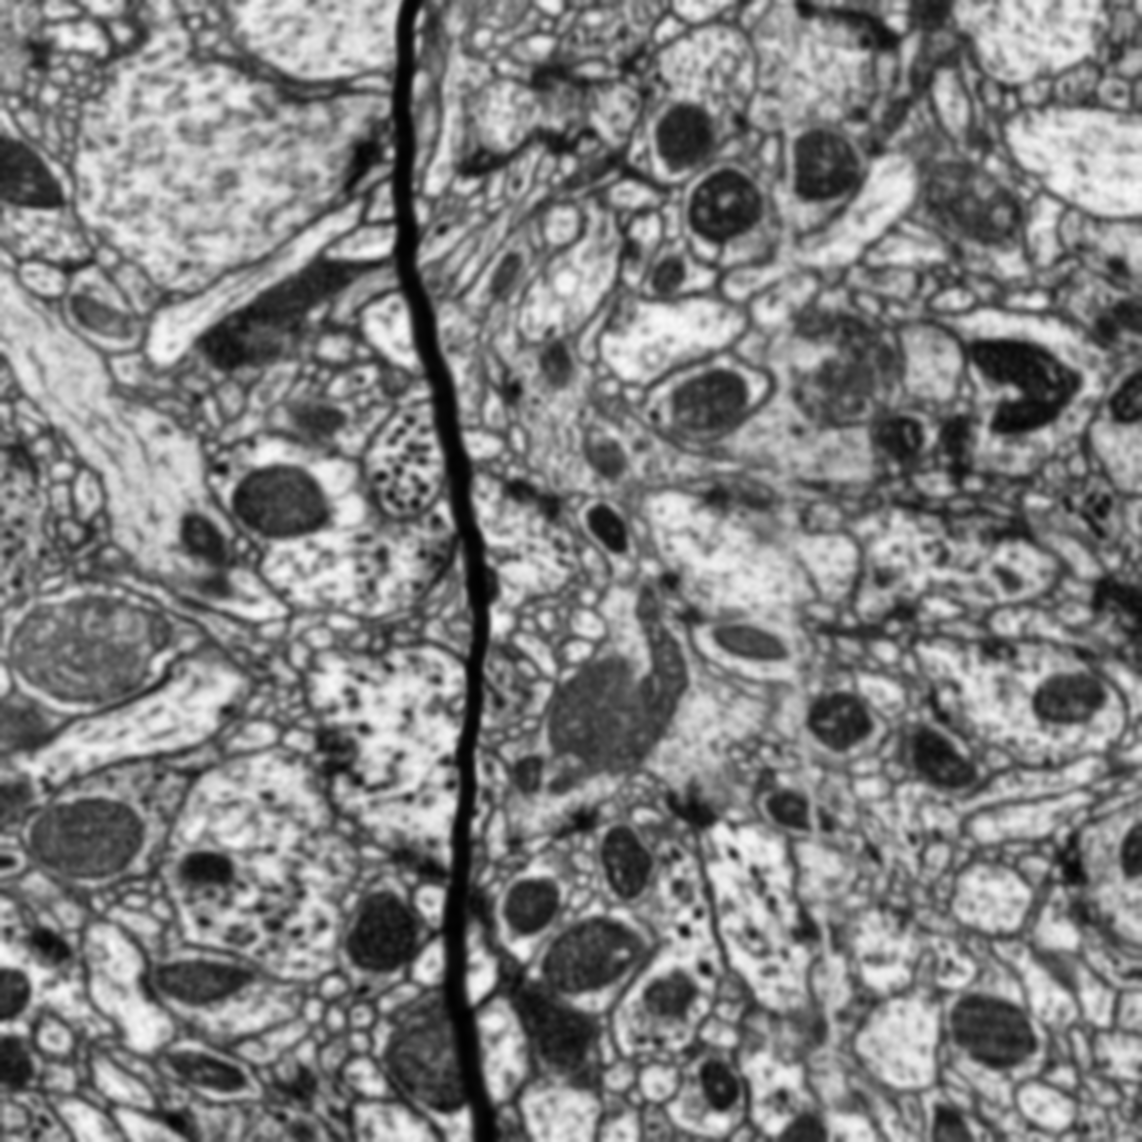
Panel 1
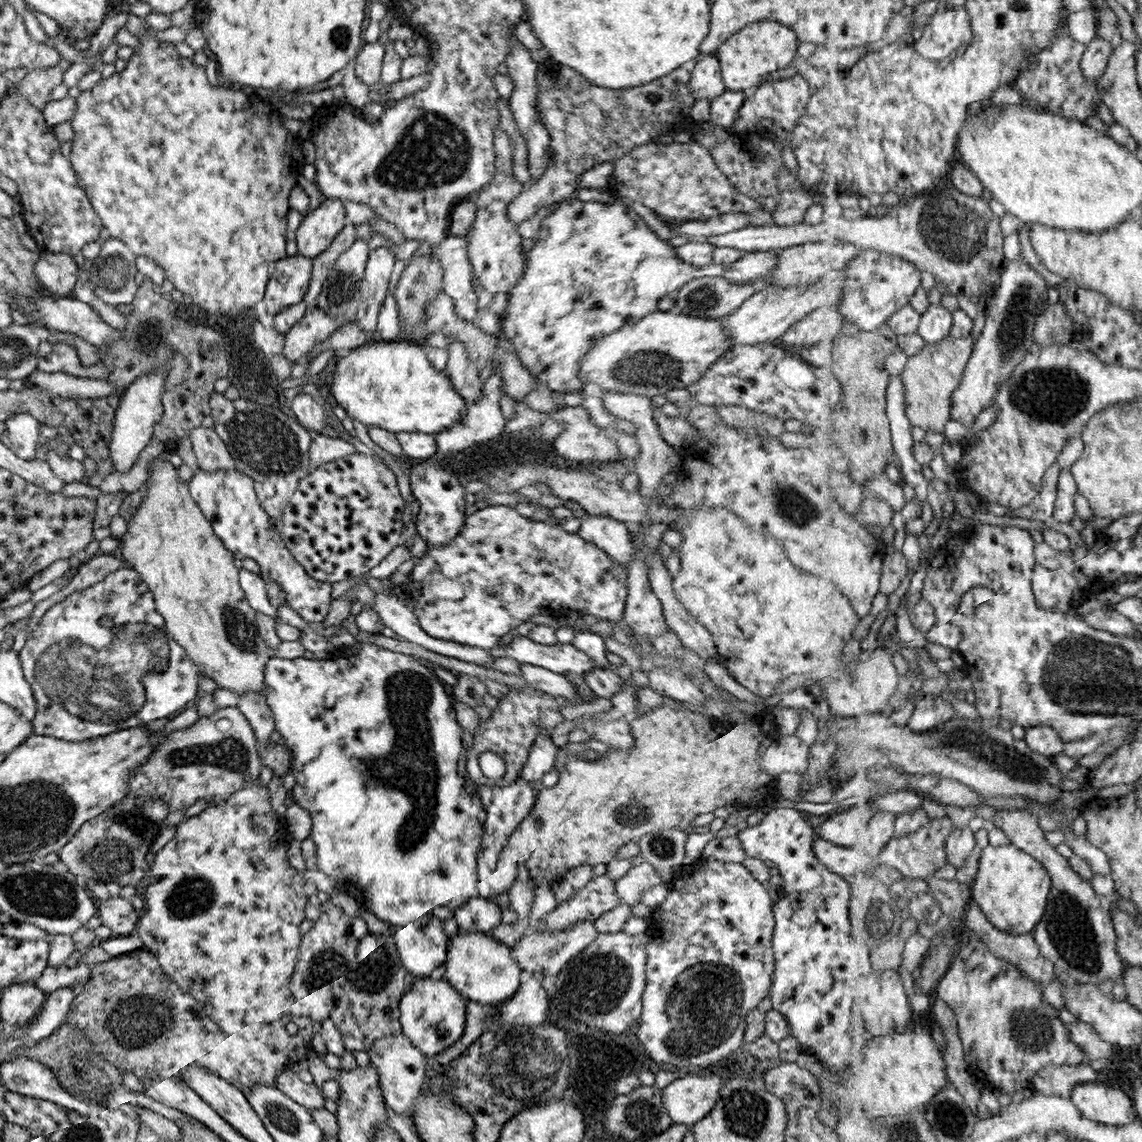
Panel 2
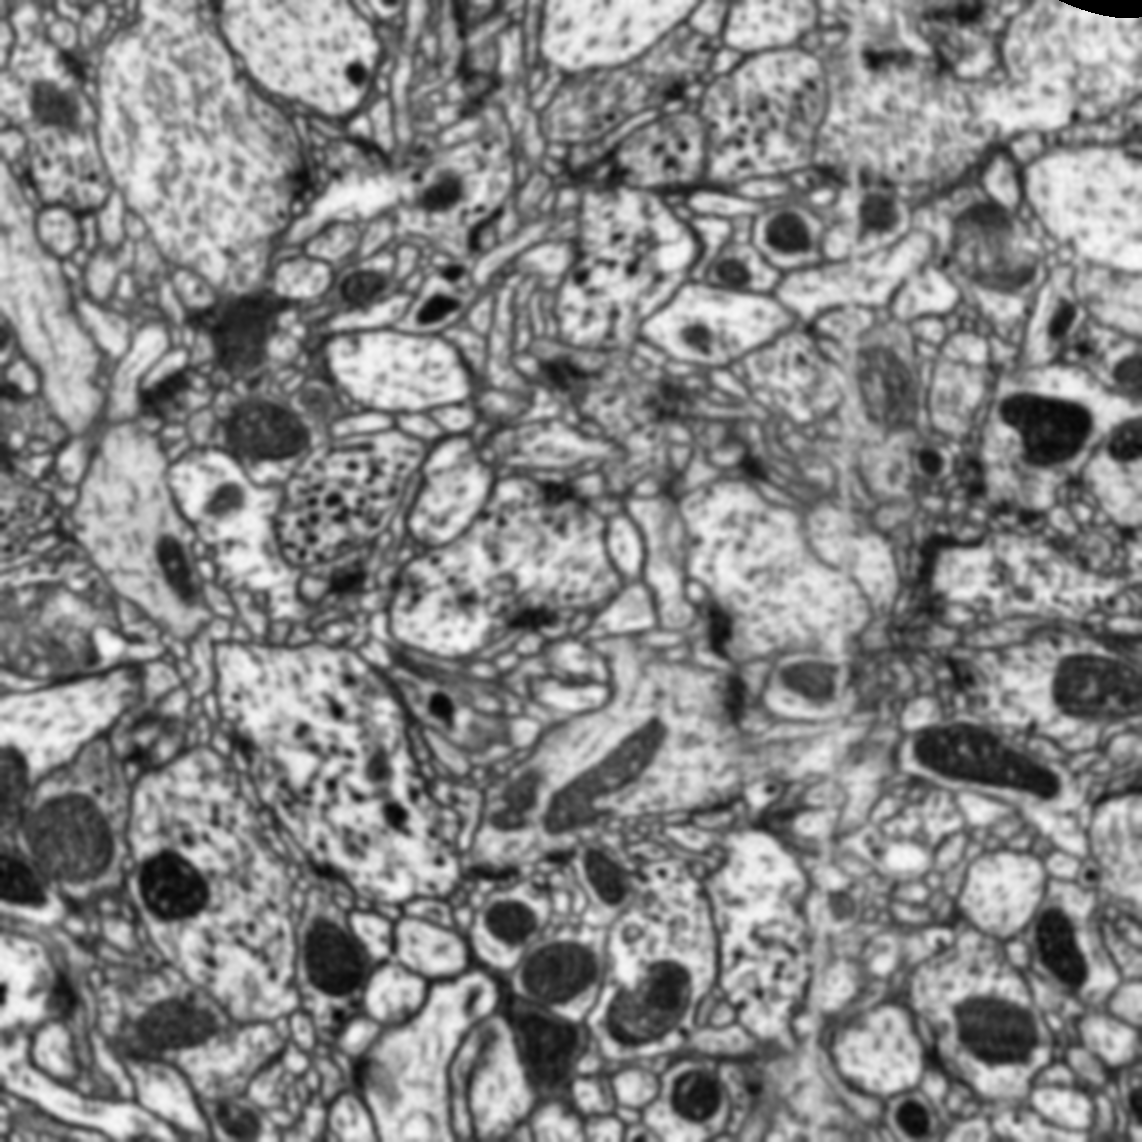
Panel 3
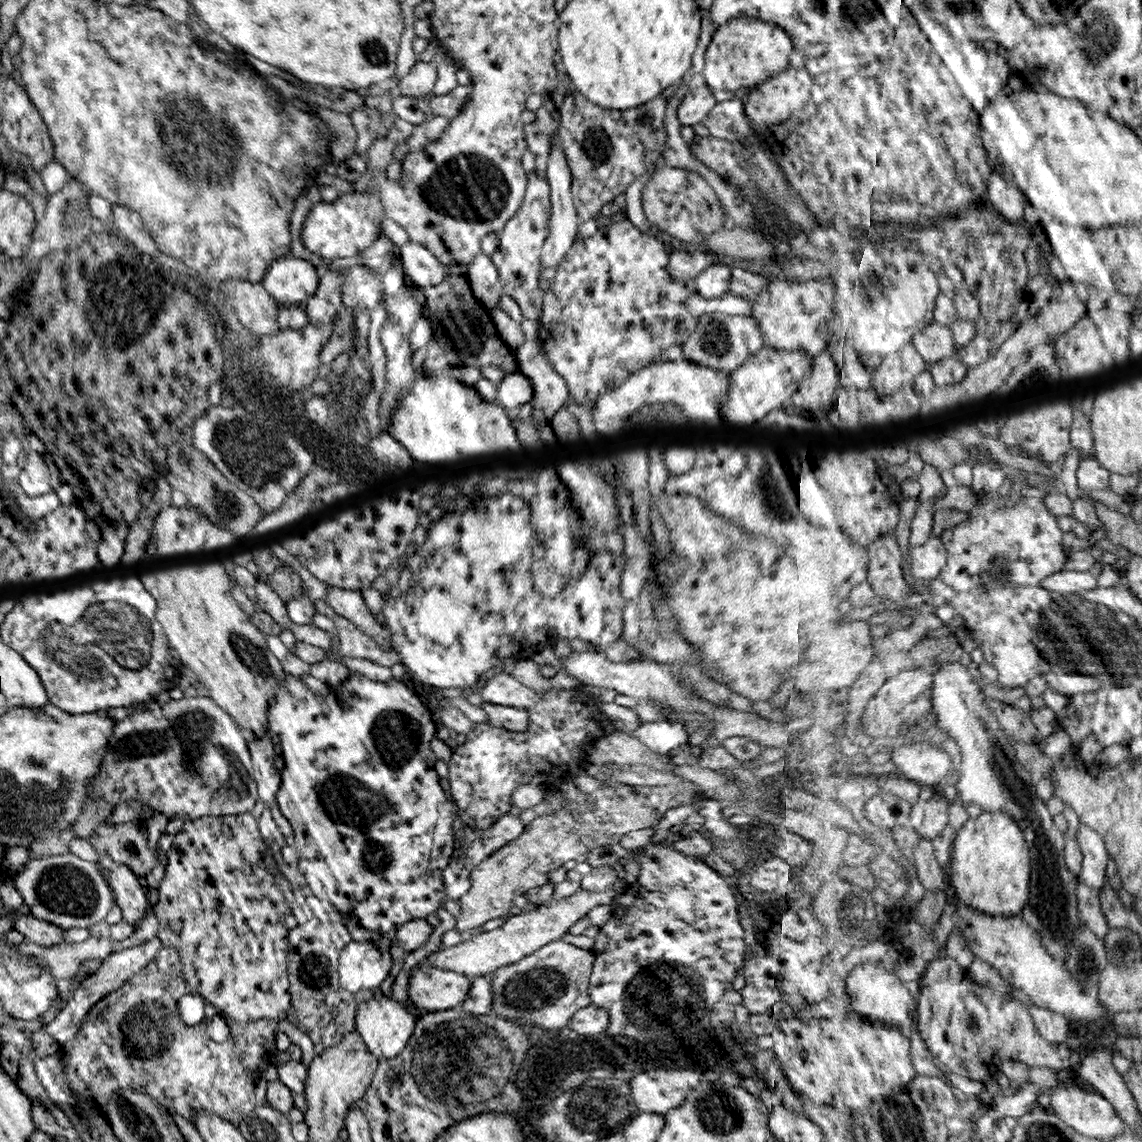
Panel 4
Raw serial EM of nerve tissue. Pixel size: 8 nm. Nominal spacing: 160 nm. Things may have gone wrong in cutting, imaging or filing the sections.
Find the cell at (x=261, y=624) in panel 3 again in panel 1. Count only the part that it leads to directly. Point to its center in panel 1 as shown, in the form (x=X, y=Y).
(x=263, y=660)

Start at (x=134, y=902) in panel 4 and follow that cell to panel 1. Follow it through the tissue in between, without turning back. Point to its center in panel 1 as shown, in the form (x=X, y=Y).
(x=145, y=930)

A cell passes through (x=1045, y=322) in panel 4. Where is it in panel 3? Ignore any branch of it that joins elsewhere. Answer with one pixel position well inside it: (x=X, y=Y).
(x=956, y=391)

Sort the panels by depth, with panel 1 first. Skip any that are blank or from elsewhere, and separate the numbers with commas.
1, 3, 2, 4

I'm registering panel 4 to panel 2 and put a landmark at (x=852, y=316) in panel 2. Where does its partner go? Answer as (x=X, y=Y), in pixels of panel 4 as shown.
(x=877, y=332)

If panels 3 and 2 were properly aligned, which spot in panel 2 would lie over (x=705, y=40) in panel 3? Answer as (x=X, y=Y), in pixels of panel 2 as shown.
(x=700, y=81)

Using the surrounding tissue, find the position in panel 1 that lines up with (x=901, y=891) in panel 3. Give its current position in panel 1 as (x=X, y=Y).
(x=893, y=886)

